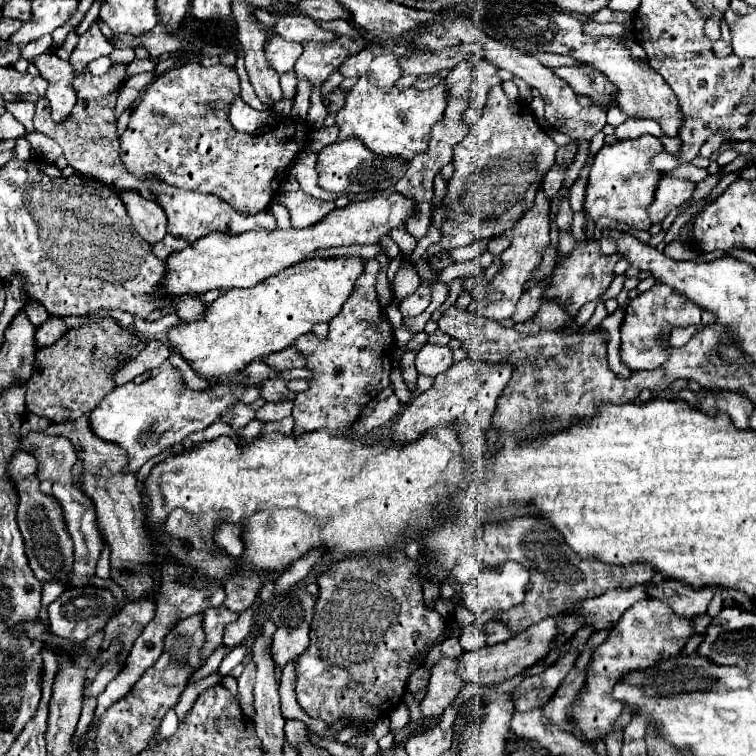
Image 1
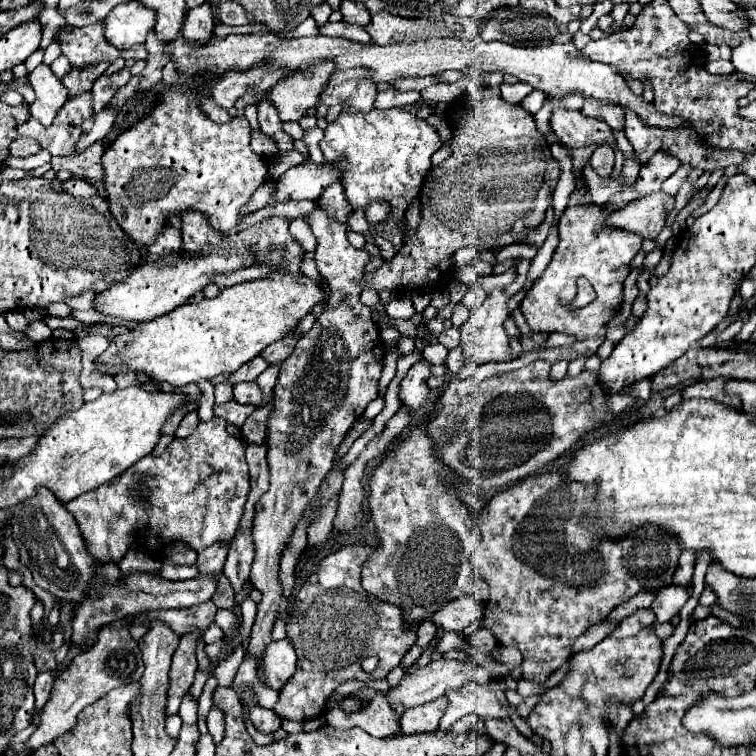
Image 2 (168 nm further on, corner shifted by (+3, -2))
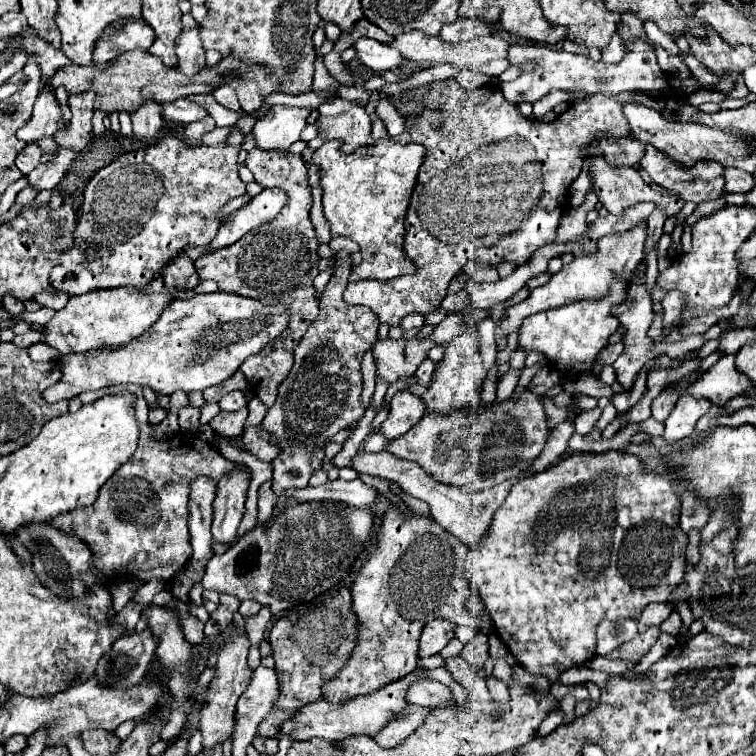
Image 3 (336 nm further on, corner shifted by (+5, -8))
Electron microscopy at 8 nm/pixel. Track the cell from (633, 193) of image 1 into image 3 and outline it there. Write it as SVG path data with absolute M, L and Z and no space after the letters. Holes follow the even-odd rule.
M621 276L613 278L609 292L595 300L577 300L573 304L543 310L531 314L521 324L519 334L519 348L523 350L539 350L543 352L561 374L587 375L597 360L599 352L609 344L609 336L617 330L619 320L613 316L613 308L627 300L627 282Z

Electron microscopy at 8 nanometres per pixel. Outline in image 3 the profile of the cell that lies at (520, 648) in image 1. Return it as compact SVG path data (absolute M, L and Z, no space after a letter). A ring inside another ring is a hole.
M413 670L411 674L395 680L395 682L389 682L387 686L371 692L371 694L365 694L365 696L355 696L355 698L349 698L345 702L339 702L339 704L333 704L333 702L327 702L327 700L315 700L313 704L309 706L303 706L303 710L299 710L295 714L295 720L297 720L297 728L291 732L295 740L307 740L307 738L325 738L325 740L343 740L347 736L355 736L355 734L367 734L367 736L375 736L379 734L379 730L383 730L383 726L387 726L395 716L403 714L403 710L407 708L407 692L411 688L413 682L417 682L419 676L417 672Z

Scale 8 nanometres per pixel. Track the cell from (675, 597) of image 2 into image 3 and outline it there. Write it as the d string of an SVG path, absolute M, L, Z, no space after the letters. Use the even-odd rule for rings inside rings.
M659 602L659 604L647 606L639 618L639 632L647 630L649 626L661 626L669 618L671 610L673 610L673 606L669 602Z

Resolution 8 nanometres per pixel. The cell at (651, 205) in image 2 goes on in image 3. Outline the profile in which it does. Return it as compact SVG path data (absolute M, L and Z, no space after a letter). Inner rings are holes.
M641 222L637 226L633 226L627 232L621 234L611 234L611 236L603 236L597 242L597 252L591 254L581 254L575 256L571 264L563 266L557 274L551 276L551 280L535 290L529 292L529 296L511 306L507 310L507 316L501 324L503 332L509 334L513 330L519 330L523 318L539 312L539 310L549 310L549 308L559 308L565 304L571 304L575 300L583 300L583 298L599 298L599 294L607 294L607 286L611 284L611 278L615 274L623 274L623 278L631 280L631 272L635 270L635 266L643 260L645 254L645 240L647 240L647 222Z

